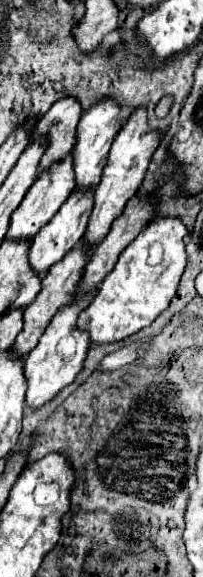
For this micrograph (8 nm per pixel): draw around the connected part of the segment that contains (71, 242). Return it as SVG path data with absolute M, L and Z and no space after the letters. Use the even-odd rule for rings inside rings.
M70 196L62 208L56 212L56 216L32 238L32 246L30 246L30 268L36 274L44 274L48 272L48 268L56 262L60 262L74 246L80 244L80 238L84 234L84 228L88 224L92 212L92 196L80 196L80 200L76 200L76 196Z

